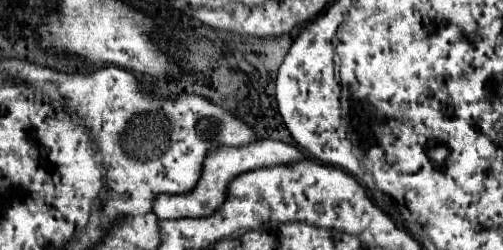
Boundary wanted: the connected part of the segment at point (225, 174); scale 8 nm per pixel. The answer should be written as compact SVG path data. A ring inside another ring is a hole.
M259 140L255 144L249 146L241 146L241 148L219 148L209 152L205 166L203 166L203 174L199 184L195 186L193 192L189 194L175 194L175 196L167 196L161 194L155 198L153 204L153 212L159 216L159 220L169 220L169 218L203 218L203 216L211 216L227 198L227 188L229 182L233 178L237 178L243 172L249 170L257 170L257 168L265 168L265 166L285 166L285 164L297 164L303 162L305 154L301 154L299 148L285 144L285 142L277 142L277 140Z

